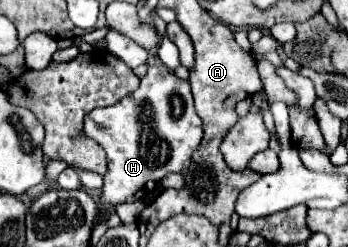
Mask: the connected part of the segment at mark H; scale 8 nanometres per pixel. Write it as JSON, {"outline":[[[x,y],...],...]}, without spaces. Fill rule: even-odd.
{"outline":[[[158,64],[148,68],[134,94],[114,106],[90,112],[84,118],[84,132],[106,150],[108,172],[100,202],[114,206],[140,200],[166,174],[182,172],[202,140],[202,122],[194,110],[190,84]]]}

